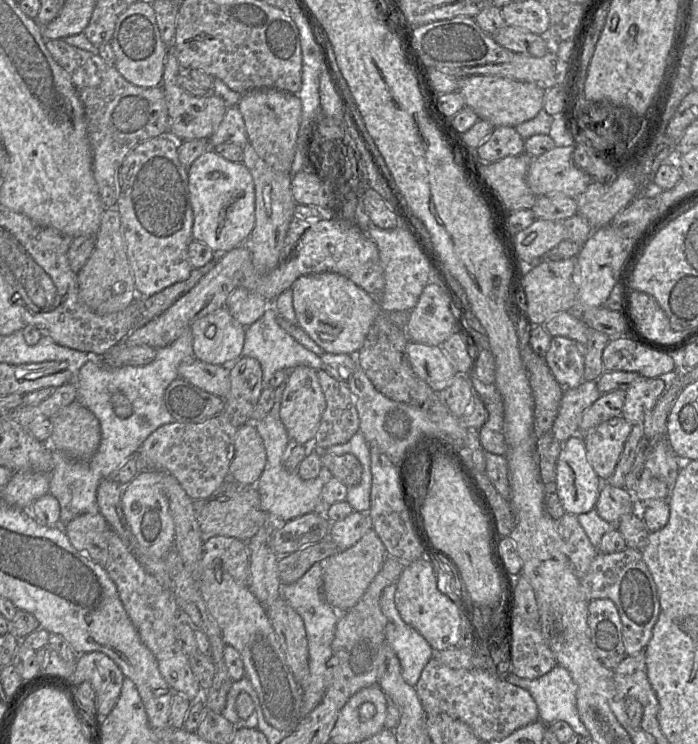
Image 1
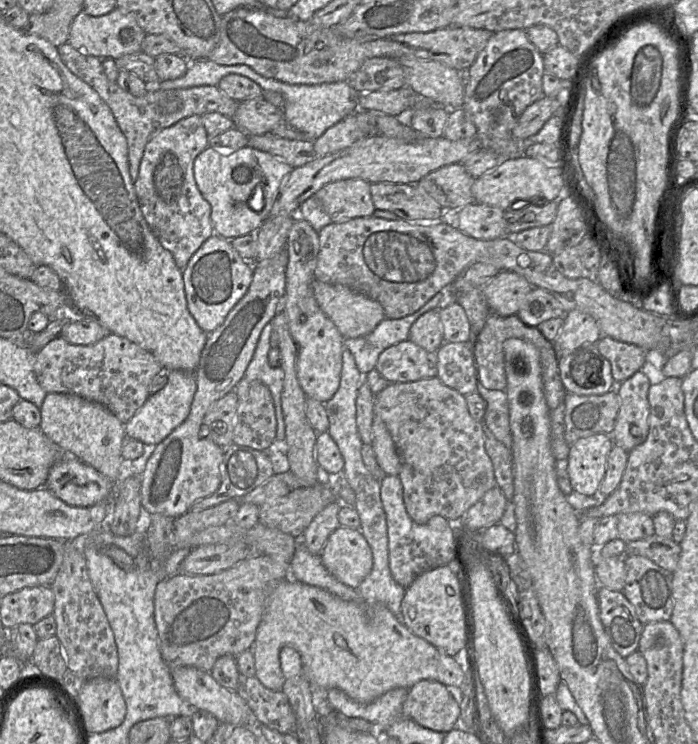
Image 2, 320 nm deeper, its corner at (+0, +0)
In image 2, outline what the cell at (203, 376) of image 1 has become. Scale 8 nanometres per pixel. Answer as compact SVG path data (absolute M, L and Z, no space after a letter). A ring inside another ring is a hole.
M114 333L90 345L71 344L58 336L37 353L34 364L37 382L47 393L74 394L101 404L124 424L144 404L152 379L162 371L150 352Z

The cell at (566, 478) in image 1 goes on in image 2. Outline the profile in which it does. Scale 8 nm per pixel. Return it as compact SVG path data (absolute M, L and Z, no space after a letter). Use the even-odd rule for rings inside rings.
M604 433L580 438L570 446L568 474L574 491L586 496L599 495L613 446L611 436Z

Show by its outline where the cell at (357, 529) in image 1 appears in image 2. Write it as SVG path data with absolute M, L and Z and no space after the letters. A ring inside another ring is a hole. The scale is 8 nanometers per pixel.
M343 526L331 533L320 557L332 576L354 589L369 575L373 566L372 550L360 530Z

